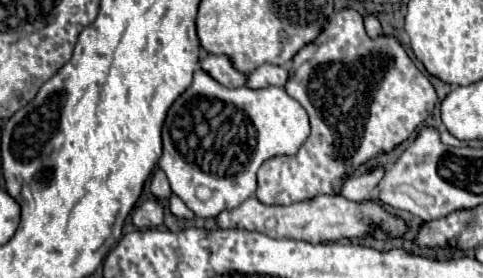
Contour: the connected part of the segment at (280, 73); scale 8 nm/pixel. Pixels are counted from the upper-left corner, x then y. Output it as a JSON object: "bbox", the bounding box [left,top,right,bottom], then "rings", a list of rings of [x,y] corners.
{"bbox":[247,64,289,88],"rings":[[[263,64],[255,72],[249,74],[247,86],[249,88],[267,88],[267,86],[283,88],[287,78],[289,78],[289,68],[273,66],[273,64]]]}

